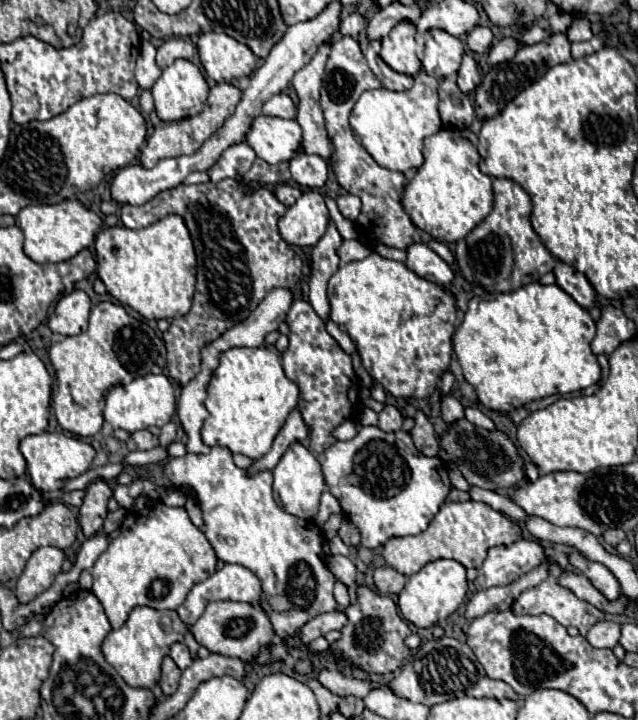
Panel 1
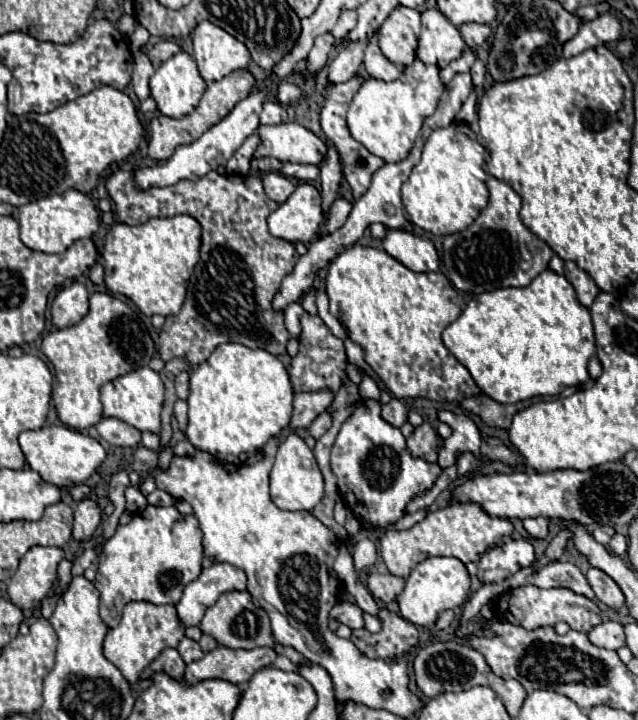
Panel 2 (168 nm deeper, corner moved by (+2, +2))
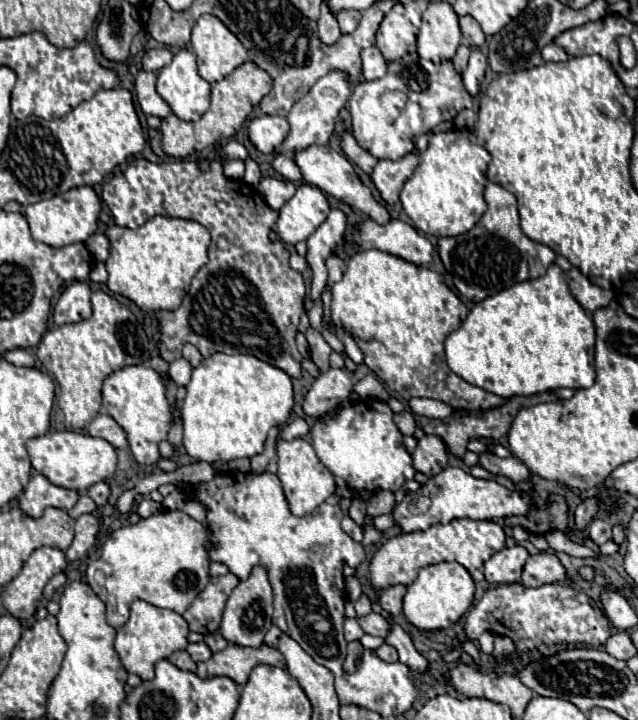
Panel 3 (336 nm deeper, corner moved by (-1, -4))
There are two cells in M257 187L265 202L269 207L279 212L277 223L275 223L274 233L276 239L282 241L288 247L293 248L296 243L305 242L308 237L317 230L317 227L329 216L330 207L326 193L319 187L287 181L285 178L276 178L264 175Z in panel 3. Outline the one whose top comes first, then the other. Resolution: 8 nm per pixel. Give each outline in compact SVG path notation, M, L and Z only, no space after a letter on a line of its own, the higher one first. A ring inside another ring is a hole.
M264 175L257 187L265 202L269 207L275 209L277 212L283 208L283 205L295 195L296 182L287 181L285 178L276 178Z
M299 183L295 195L279 211L274 227L276 239L291 248L299 241L305 242L329 216L329 205L319 187Z

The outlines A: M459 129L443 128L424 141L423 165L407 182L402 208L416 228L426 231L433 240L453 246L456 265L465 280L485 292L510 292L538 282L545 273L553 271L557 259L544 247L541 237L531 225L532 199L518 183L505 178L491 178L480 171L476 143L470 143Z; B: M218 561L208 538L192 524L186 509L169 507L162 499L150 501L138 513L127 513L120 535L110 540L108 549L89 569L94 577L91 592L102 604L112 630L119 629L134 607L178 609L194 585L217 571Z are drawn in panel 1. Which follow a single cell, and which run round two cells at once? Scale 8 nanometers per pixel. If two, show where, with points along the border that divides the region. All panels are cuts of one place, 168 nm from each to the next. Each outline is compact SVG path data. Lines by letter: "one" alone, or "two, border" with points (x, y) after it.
A: two, border (492, 178), (491, 211), (465, 236), (452, 245)
B: one

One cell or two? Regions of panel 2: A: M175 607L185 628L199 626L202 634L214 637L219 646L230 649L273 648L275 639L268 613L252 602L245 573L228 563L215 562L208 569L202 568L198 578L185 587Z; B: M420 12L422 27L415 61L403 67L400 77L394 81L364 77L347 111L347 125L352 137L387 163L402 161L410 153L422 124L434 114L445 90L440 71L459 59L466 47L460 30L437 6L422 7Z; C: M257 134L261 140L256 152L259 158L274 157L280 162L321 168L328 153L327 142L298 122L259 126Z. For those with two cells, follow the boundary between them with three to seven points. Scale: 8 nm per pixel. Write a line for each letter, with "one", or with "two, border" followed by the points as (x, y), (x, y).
A: two, border (246, 590), (228, 590), (224, 592), (205, 611), (199, 625)
B: two, border (416, 58), (420, 58), (425, 63), (436, 64), (441, 69)
C: one

